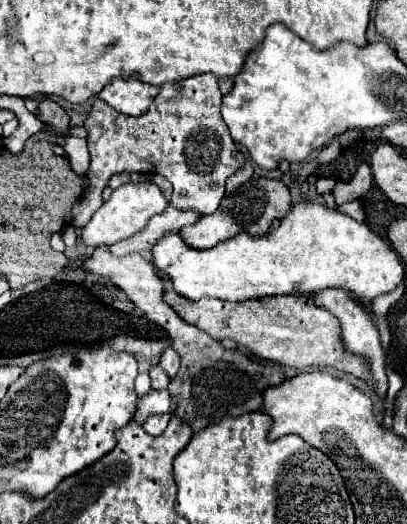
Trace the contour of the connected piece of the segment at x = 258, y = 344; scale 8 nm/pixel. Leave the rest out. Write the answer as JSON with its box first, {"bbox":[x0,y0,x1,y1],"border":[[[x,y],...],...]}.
{"bbox":[159,274,369,380],"border":[[[159,274],[165,284],[163,298],[165,302],[189,324],[207,332],[215,340],[233,340],[243,348],[249,348],[255,356],[277,362],[289,368],[311,368],[311,366],[333,366],[341,372],[349,372],[361,380],[369,378],[367,364],[359,356],[347,354],[339,340],[339,324],[323,308],[317,308],[311,302],[311,294],[263,298],[263,300],[245,300],[245,302],[225,302],[217,298],[193,302],[173,290],[171,278]]]}

